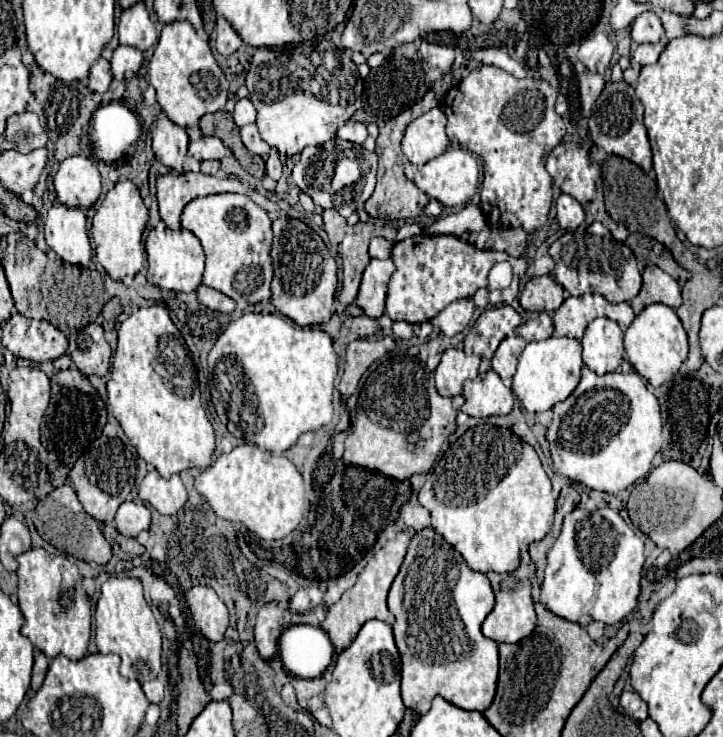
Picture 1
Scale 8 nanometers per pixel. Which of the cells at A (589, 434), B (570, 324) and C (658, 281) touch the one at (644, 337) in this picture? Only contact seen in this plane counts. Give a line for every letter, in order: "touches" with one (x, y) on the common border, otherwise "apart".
A: touches (638, 373)
B: touches (630, 323)
C: touches (656, 303)

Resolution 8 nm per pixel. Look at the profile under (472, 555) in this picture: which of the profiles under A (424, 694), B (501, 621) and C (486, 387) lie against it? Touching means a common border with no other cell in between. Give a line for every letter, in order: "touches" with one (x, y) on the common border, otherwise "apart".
A: touches (456, 550)
B: touches (504, 572)
C: touches (483, 418)

